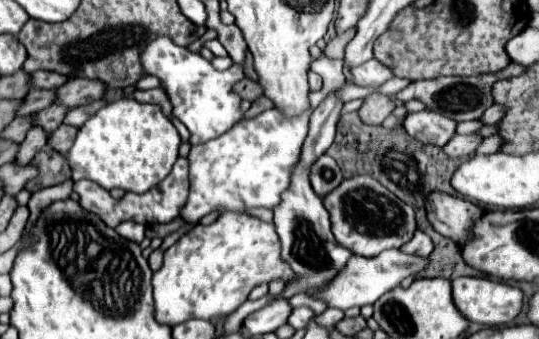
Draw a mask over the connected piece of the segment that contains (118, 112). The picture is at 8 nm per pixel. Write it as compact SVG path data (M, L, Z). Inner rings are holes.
M121 98L97 110L77 132L67 154L73 182L87 178L101 188L123 188L125 192L147 192L159 184L173 168L179 156L179 132L155 104L141 104L133 98Z

